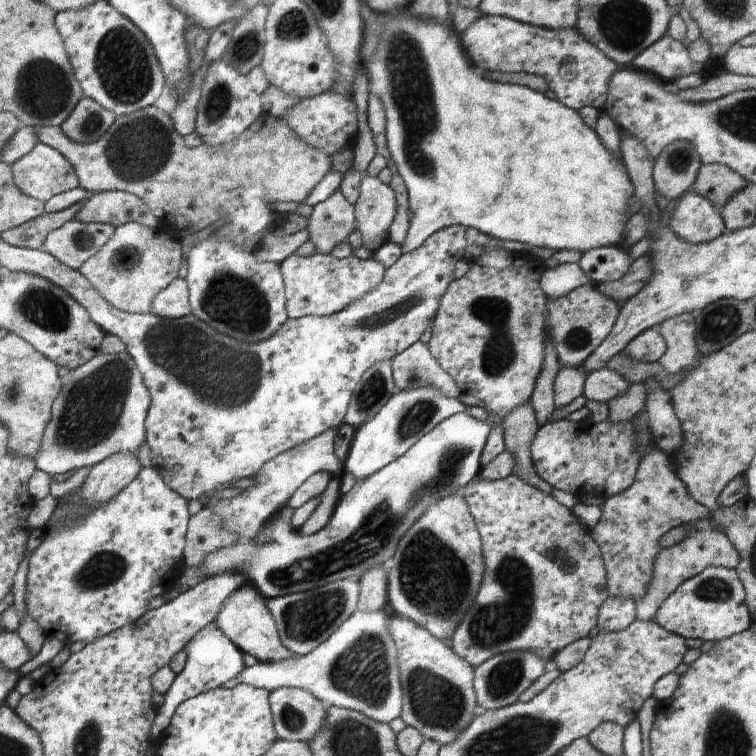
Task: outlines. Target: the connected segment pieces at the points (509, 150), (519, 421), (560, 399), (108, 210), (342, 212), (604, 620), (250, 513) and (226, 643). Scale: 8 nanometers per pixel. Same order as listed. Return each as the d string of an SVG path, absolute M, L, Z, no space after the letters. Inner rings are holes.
M396 10L384 13L384 30L378 40L378 48L374 52L372 62L365 66L368 75L368 90L376 94L386 112L386 140L389 156L402 177L409 196L409 209L411 218L410 226L406 234L404 244L400 246L402 252L412 252L422 246L427 239L437 230L450 225L460 225L464 228L475 228L487 234L492 239L500 241L511 241L516 247L521 245L531 248L550 248L554 252L559 250L576 250L588 252L604 246L620 246L624 240L627 230L627 222L631 217L627 217L627 210L630 207L629 200L635 194L635 186L627 174L621 158L616 158L592 128L586 128L578 112L574 112L572 107L564 106L558 99L546 97L540 91L530 90L530 88L513 84L502 84L492 82L484 78L464 50L464 45L459 34L452 30L449 22L440 24L439 22L424 22L417 19L408 10Z
M530 401L526 405L520 406L514 413L508 414L501 426L506 445L505 450L509 450L510 454L516 457L514 473L524 479L524 482L552 495L553 488L538 476L532 462L532 440L536 436L539 426Z
M560 367L560 372L554 380L554 402L556 410L568 406L576 398L582 396L586 374L582 367L564 368Z
M126 191L93 193L74 219L88 224L111 224L114 228L129 222L152 228L159 225L159 220L146 203Z
M336 190L324 202L313 206L310 222L310 238L318 253L331 254L343 240L350 237L354 228L355 205L348 203L342 191Z
M607 598L599 609L599 627L606 632L622 632L638 618L638 607L631 598Z
M326 429L311 441L296 445L286 453L278 454L257 474L258 484L243 490L234 498L220 499L207 507L222 516L227 522L227 527L240 536L239 540L251 541L272 518L287 508L287 502L307 478L320 472L330 473L332 476L342 472L344 463L334 452L336 432L337 429Z
M212 621L210 625L204 626L202 630L195 633L192 641L188 642L185 651L187 652L187 664L184 666L184 670L176 675L172 686L164 694L164 703L160 707L159 716L155 718L152 734L158 740L168 726L171 725L171 718L174 716L175 710L184 701L198 696L200 693L206 693L208 690L220 687L222 684L226 684L228 680L238 678L238 674L246 667L246 664L244 664L244 652L220 630L216 621Z

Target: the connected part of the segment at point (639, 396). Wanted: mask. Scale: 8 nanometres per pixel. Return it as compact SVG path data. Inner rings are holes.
M643 382L631 383L628 391L607 403L611 422L625 422L631 420L646 404L646 384Z

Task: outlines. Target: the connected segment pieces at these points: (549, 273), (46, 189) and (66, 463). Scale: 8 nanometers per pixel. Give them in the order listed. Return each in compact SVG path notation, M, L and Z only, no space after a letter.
M564 263L554 268L546 268L539 283L544 294L554 299L566 296L568 292L584 286L588 281L588 276L577 263Z
M38 142L26 156L12 165L16 186L40 202L80 186L75 167L55 147Z
M101 350L86 365L62 381L51 421L44 430L36 466L51 477L76 468L98 465L116 452L137 454L147 440L147 413L151 391L131 354L104 354Z

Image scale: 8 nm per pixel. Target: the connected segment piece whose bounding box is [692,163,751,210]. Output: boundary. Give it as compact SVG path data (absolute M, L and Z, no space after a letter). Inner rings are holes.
M710 163L702 164L692 189L696 194L711 199L720 210L723 210L736 194L750 184L743 175L738 174L731 167Z

